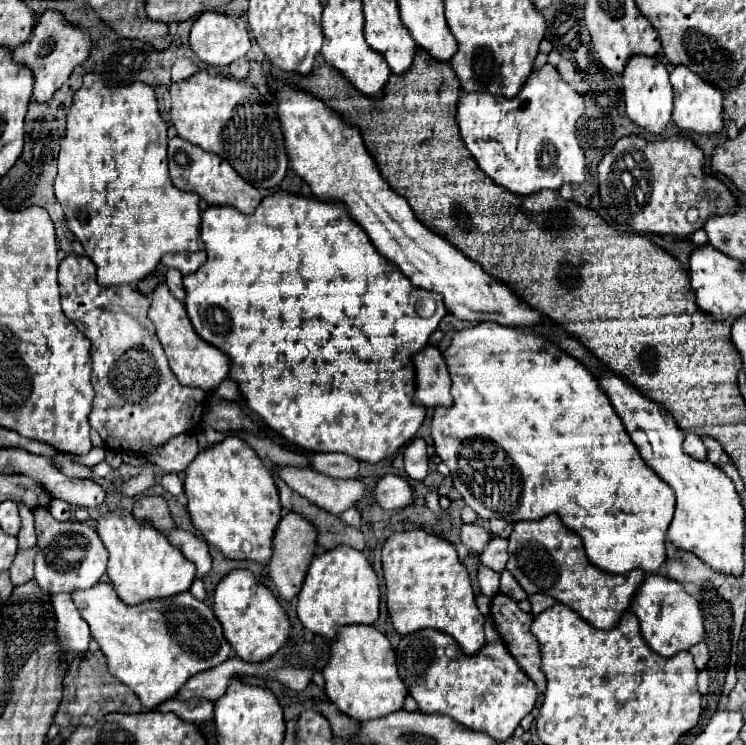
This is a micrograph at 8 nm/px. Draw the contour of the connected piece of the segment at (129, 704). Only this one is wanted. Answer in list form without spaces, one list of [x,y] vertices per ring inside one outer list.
[[[102,650],[96,652],[84,652],[78,654],[66,670],[64,676],[64,696],[60,702],[60,708],[54,716],[54,724],[58,724],[60,728],[68,728],[68,726],[94,726],[104,714],[110,712],[124,712],[124,714],[136,714],[140,712],[140,700],[136,698],[136,694],[118,682],[118,678],[114,678],[108,672],[108,664],[106,658],[102,654]]]

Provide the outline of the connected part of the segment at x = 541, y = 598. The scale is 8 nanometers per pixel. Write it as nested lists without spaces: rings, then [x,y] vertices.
[[[544,594],[530,596],[530,602],[532,602],[532,614],[540,614],[540,612],[544,612],[556,604],[556,600],[552,596],[544,596]]]

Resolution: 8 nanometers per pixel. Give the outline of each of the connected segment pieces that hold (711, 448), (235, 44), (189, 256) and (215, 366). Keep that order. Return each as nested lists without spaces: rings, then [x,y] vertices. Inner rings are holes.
[[[704,436],[704,438],[702,438],[702,442],[704,442],[706,452],[708,452],[708,462],[712,462],[712,464],[716,464],[716,466],[720,466],[720,464],[726,464],[726,462],[730,460],[730,458],[728,458],[728,454],[722,450],[722,446],[720,446],[714,438]]]
[[[212,10],[204,12],[192,26],[190,48],[206,64],[228,66],[250,50],[244,18]]]
[[[198,250],[198,252],[176,252],[176,254],[164,254],[162,264],[168,268],[178,268],[182,274],[190,274],[196,272],[198,266],[202,266],[206,262],[206,252]]]
[[[158,284],[156,290],[152,292],[152,302],[148,310],[148,318],[156,326],[156,334],[164,346],[164,352],[170,362],[170,370],[176,374],[176,378],[184,386],[196,386],[202,390],[212,390],[218,386],[226,376],[228,376],[228,356],[222,354],[218,348],[206,344],[192,328],[190,318],[186,314],[186,308],[180,300],[172,296],[166,284]]]

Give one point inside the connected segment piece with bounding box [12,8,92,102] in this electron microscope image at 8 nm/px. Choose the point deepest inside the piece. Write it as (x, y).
(56, 47)

